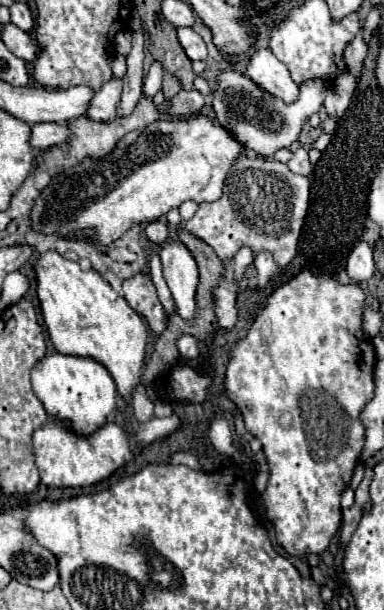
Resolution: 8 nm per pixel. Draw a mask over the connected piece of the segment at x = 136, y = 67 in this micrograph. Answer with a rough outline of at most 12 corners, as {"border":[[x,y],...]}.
{"border":[[131,29],[119,115],[133,111],[143,89],[143,31]]}

